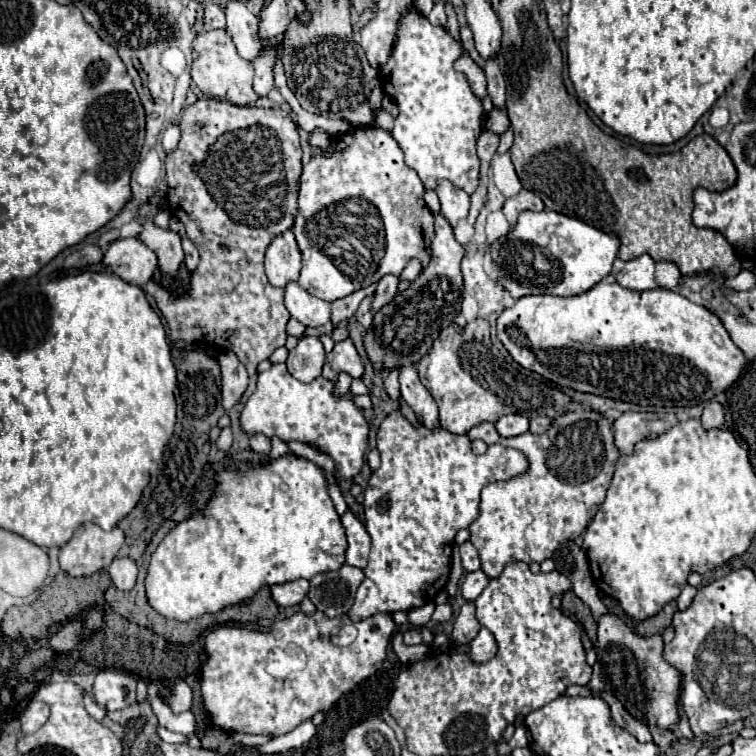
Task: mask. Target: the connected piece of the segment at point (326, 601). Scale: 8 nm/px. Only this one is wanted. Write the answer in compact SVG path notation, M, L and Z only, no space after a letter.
M343 564L335 572L317 574L311 578L309 600L317 606L317 610L327 614L329 618L347 614L353 606L355 592L363 578L363 570L349 564Z

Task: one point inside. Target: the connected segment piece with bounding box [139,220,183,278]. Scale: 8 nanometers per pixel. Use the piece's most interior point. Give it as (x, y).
(167, 245)

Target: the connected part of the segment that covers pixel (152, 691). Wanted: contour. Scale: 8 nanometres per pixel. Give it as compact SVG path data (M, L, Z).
M151 682L148 684L147 700L159 720L159 724L163 724L165 728L173 730L173 732L179 732L179 734L191 734L195 732L195 716L193 712L183 712L183 714L173 714L169 710L169 706L159 698L158 691L161 688L161 684L157 682Z

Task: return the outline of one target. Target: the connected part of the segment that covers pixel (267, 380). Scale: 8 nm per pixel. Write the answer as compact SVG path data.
M273 364L267 372L259 374L257 390L251 394L241 412L241 428L247 432L247 436L261 432L269 438L279 436L283 442L299 440L305 444L317 444L321 452L335 460L341 480L353 478L363 466L369 426L349 396L333 396L333 386L335 382L325 378L303 384L289 374L285 364Z

